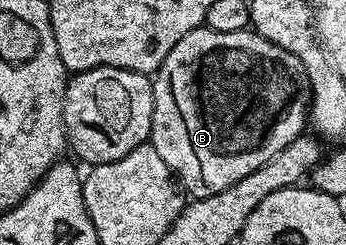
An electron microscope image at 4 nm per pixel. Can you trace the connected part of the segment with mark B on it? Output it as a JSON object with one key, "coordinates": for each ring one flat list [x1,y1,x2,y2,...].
{"coordinates":[[204,25,197,28,196,31,191,31,185,37,181,37,181,41,177,41,177,45,173,45,169,57,165,57,159,70,154,72,153,90,155,93,153,101,155,120,151,122,150,146,154,147,161,157,161,161,165,161,165,165,175,176,180,188,188,196,197,199,204,199,213,193,221,193,221,189,229,189,229,185,233,185,233,181,241,181,241,177,249,177,249,173,253,173,253,169,261,169,261,165,265,165,265,161,269,161,269,157,281,153,281,149,285,149,285,145,289,145,289,141,304,134,309,123,311,82,305,69,299,59,293,57,293,53,281,49,281,45,273,45,273,41,265,41,265,37,258,35,254,29,237,33,217,33]]}

